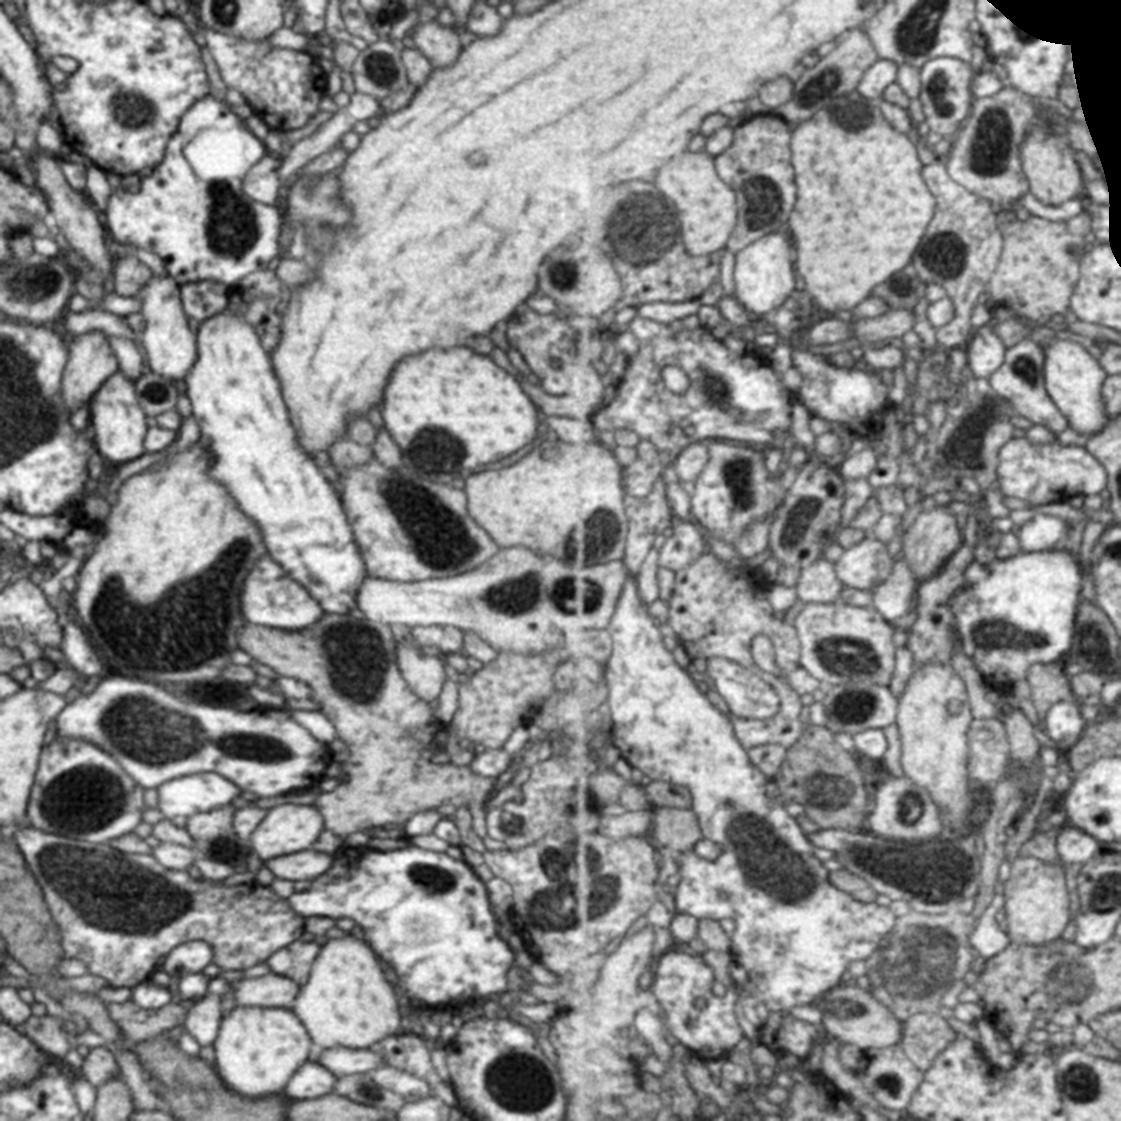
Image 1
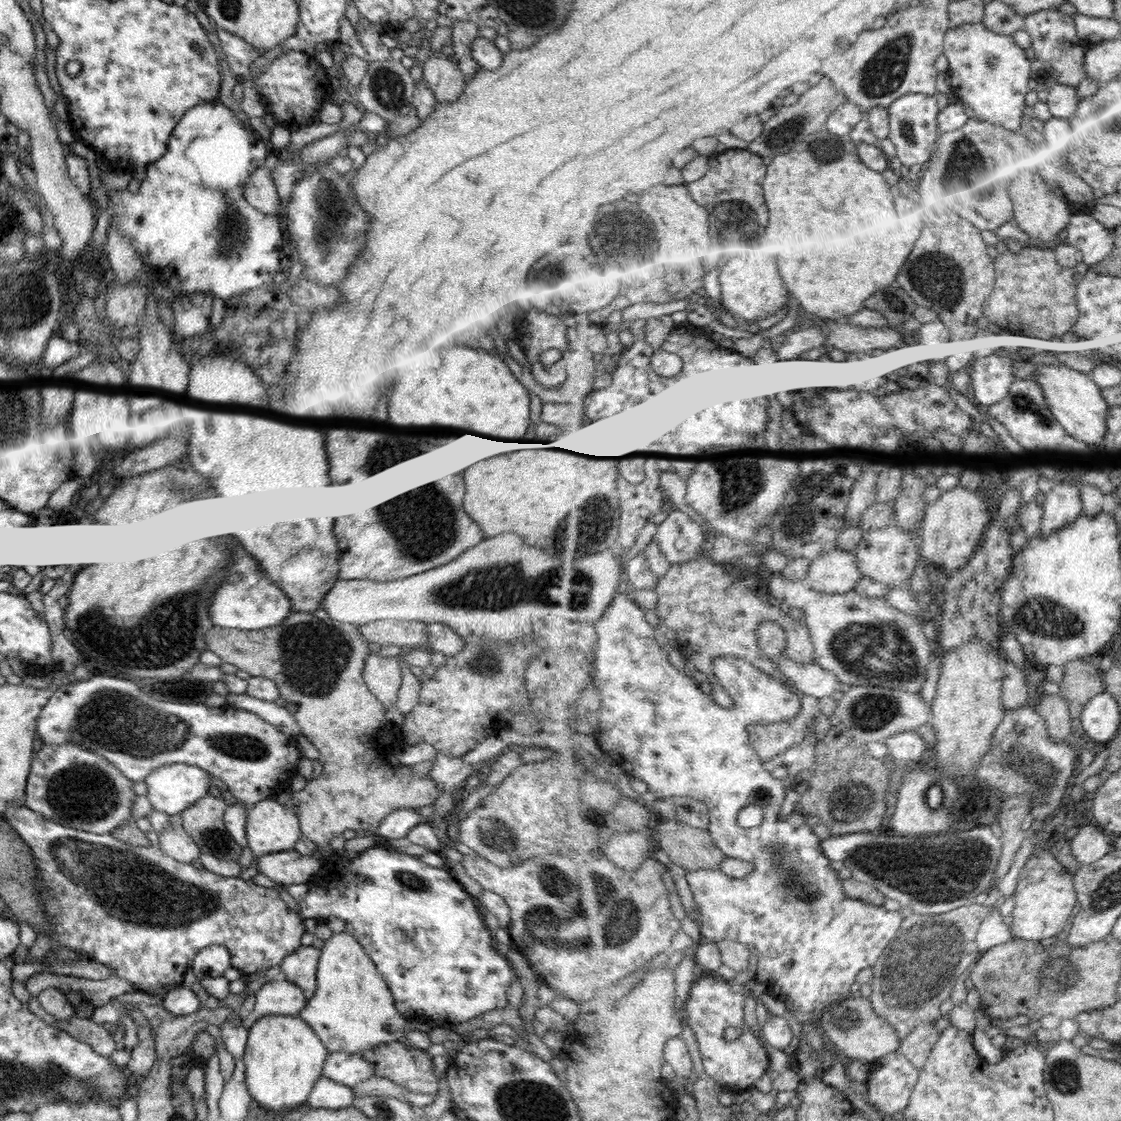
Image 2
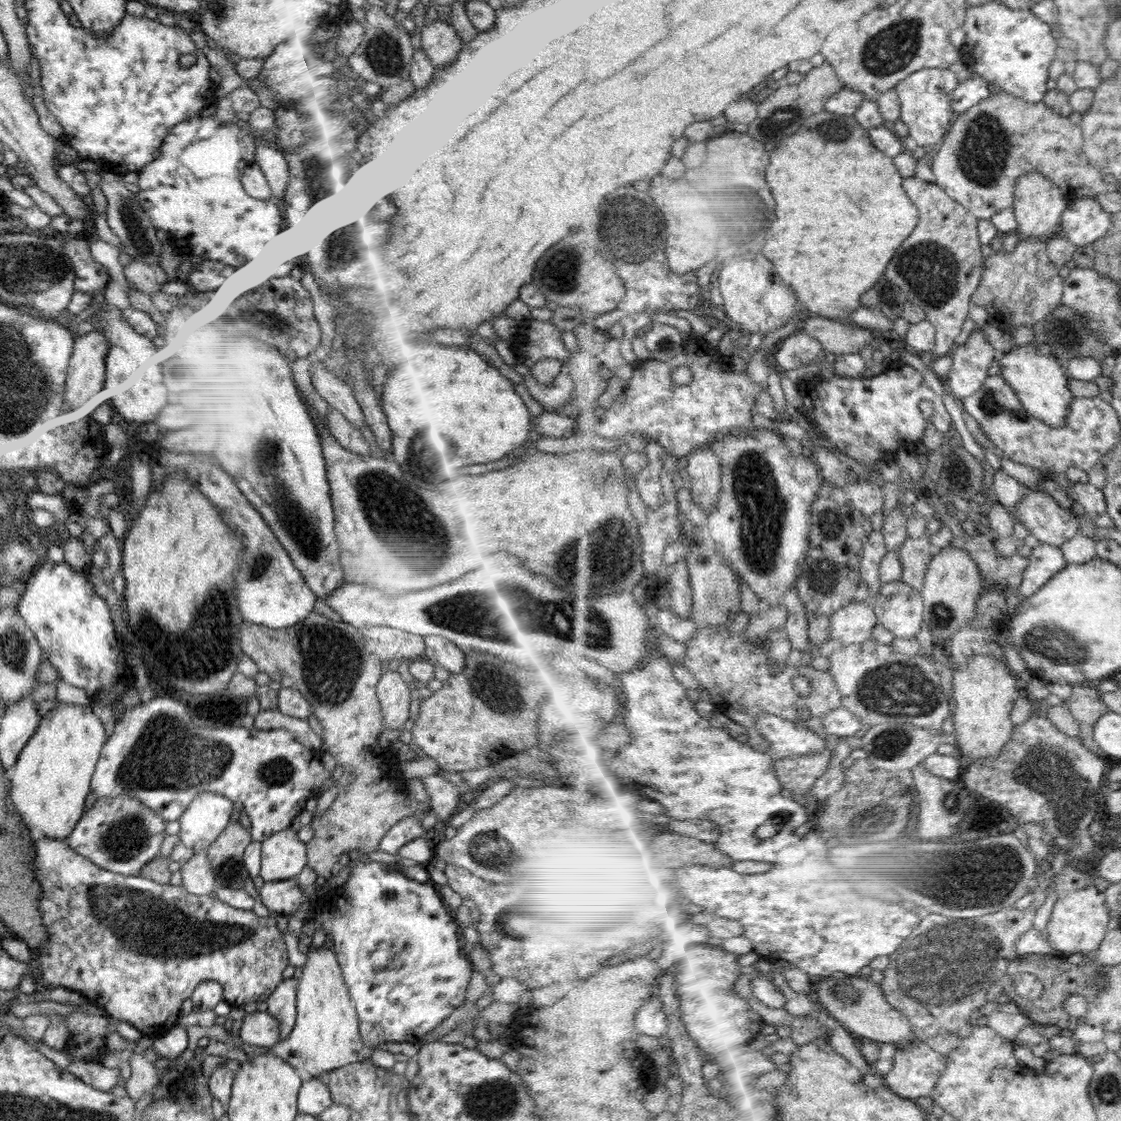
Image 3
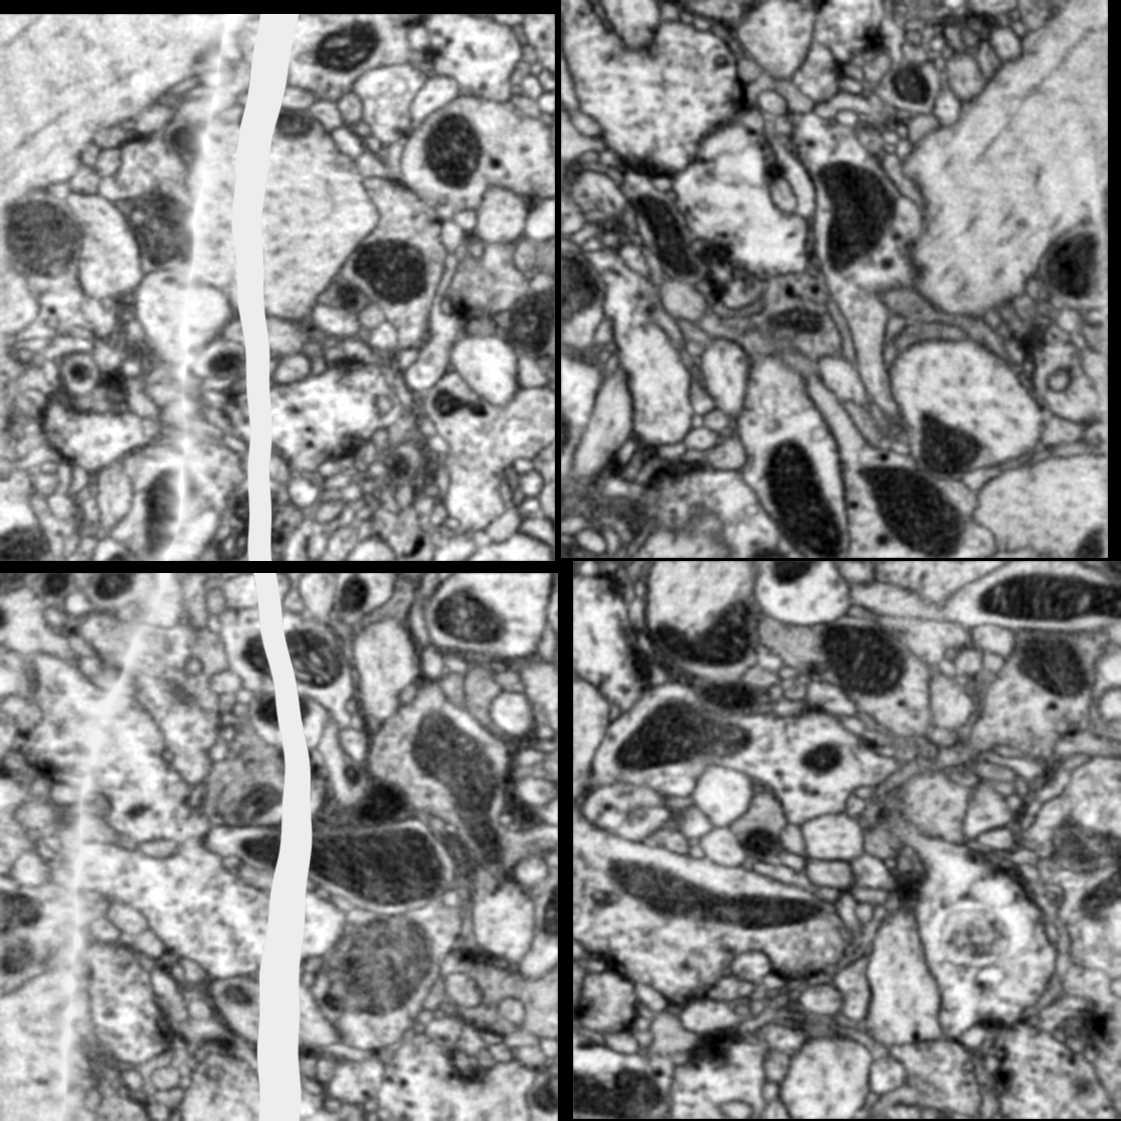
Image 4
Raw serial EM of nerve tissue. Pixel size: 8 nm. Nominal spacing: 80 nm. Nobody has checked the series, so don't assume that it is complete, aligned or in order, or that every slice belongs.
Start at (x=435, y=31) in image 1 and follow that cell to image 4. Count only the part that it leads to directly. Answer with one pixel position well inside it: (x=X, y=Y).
(x=964, y=80)

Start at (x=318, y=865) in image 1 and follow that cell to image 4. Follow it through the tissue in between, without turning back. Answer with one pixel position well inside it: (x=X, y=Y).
(x=823, y=874)

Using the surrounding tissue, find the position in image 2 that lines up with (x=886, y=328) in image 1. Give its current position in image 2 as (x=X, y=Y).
(x=879, y=340)

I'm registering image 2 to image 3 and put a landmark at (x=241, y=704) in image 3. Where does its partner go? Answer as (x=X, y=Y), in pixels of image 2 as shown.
(x=199, y=685)

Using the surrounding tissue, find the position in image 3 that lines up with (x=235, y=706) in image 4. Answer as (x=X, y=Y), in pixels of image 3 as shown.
(x=848, y=744)

